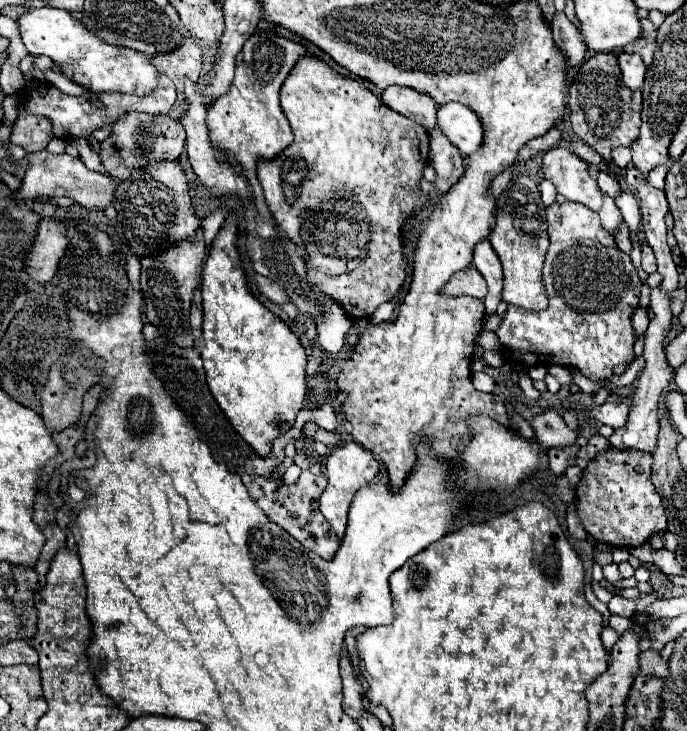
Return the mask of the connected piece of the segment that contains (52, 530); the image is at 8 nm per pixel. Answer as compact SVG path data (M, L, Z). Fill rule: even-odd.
M55 522L53 526L44 528L43 534L46 537L46 544L43 546L43 550L41 550L39 558L37 558L37 562L35 562L35 572L39 574L39 586L37 586L37 590L43 588L45 576L47 576L47 572L49 572L49 564L51 564L51 560L55 558L57 550L61 550L66 544L66 534Z

